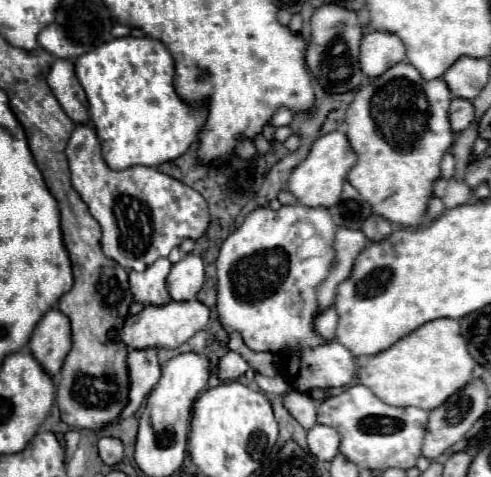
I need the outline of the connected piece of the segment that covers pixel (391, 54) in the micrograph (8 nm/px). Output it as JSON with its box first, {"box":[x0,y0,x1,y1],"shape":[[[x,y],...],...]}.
{"box":[359,32,405,78],"shape":[[[369,32],[363,36],[359,66],[369,78],[381,76],[401,60],[405,60],[405,46],[395,34]]]}

